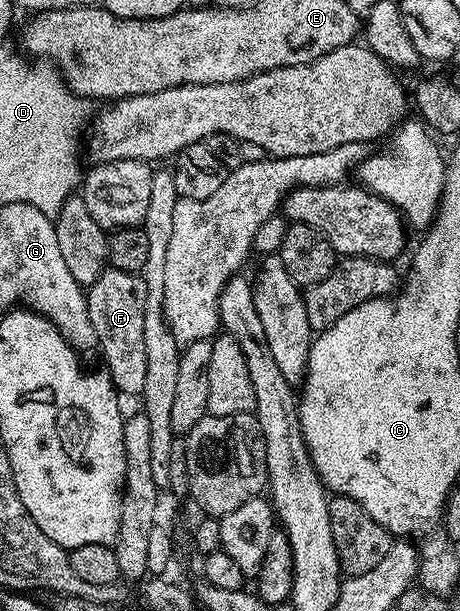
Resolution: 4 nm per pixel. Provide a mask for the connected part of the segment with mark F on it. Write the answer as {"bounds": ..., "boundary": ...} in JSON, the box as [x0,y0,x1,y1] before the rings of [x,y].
{"bounds":[85,267,147,396],"boundary":[[[109,267],[87,288],[85,300],[87,301],[87,313],[91,317],[91,326],[95,328],[95,337],[97,338],[96,350],[98,352],[101,351],[102,357],[105,358],[103,367],[108,374],[109,380],[113,382],[113,386],[117,388],[122,396],[141,396],[143,393],[143,380],[147,377],[147,349],[143,349],[143,309],[147,309],[147,285],[145,284],[144,279],[141,278],[140,274],[132,275],[126,271],[120,271],[114,267]]]}

